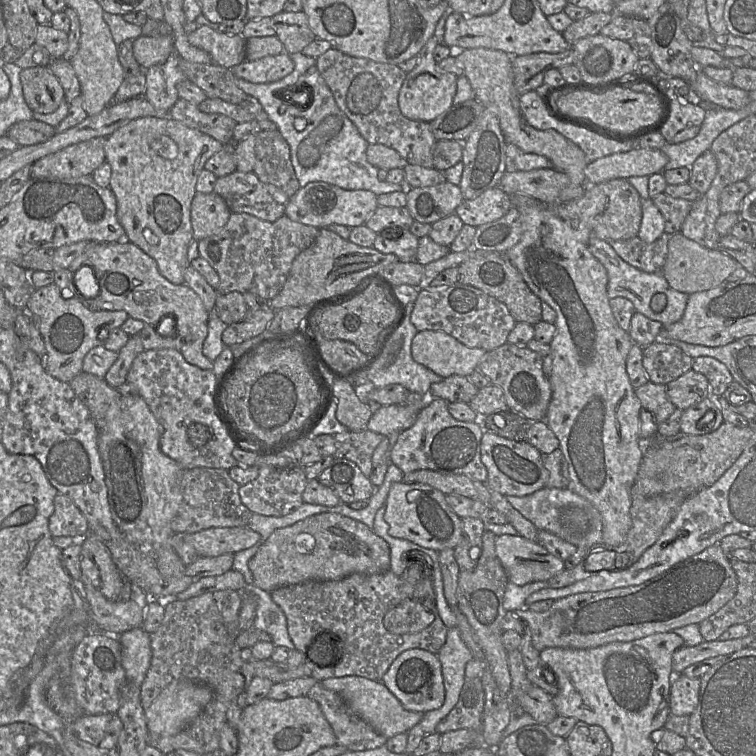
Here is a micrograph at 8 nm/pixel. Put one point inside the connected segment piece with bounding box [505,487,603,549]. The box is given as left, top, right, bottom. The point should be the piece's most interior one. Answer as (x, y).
(562, 512)

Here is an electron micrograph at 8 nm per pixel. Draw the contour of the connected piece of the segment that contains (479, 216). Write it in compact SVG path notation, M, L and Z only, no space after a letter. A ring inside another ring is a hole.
M498 186L475 199L464 200L455 210L464 224L479 227L503 217L512 207L511 197Z

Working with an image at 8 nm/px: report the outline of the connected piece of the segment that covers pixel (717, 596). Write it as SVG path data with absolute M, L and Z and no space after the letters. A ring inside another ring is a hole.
M714 544L640 585L569 595L554 600L545 612L534 612L526 606L512 613L527 623L532 645L539 652L551 647L596 648L670 632L701 623L735 596L738 580L729 558L730 554Z

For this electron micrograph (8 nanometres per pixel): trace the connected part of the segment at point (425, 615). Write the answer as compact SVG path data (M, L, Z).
M405 599L385 614L383 624L394 634L417 633L427 628L434 618L421 602Z

